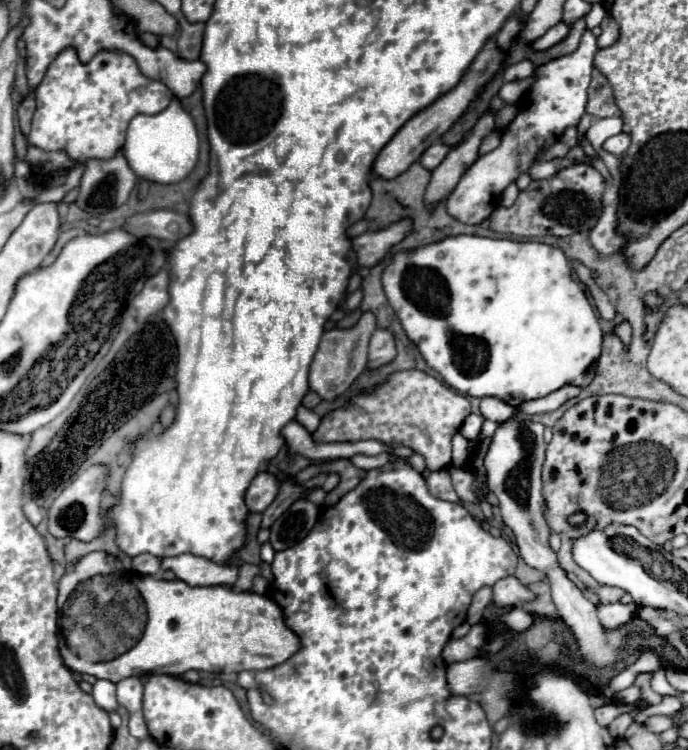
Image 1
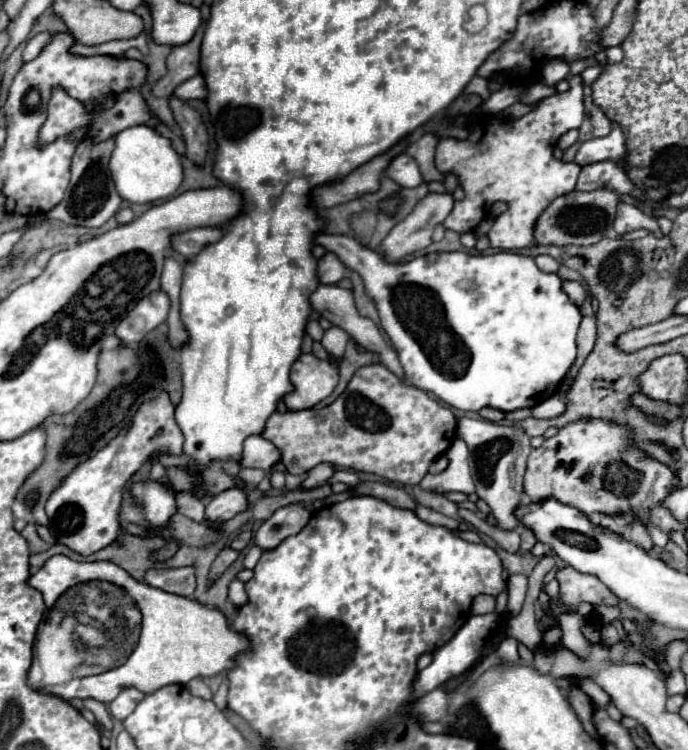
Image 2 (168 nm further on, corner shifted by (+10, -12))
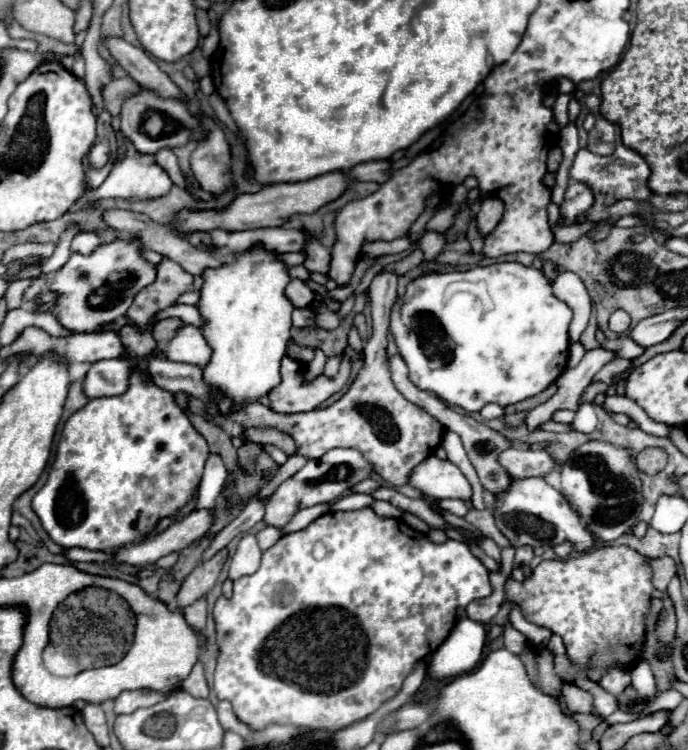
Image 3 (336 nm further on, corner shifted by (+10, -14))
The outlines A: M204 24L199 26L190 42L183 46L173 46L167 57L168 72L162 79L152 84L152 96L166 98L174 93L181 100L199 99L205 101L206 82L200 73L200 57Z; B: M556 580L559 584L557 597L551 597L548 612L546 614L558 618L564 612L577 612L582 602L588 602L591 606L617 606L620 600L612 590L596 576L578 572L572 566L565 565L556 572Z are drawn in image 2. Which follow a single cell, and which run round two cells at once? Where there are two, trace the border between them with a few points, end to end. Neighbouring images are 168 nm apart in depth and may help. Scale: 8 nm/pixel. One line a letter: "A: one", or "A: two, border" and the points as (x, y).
A: two, border (199, 73), (183, 81), (174, 92)
B: one

